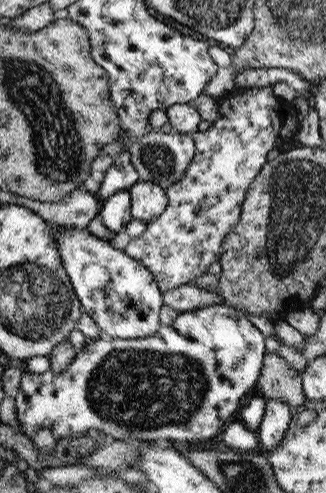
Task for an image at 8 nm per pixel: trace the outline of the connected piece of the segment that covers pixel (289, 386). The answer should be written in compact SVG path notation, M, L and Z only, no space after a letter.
M266 352L257 385L258 391L267 400L285 403L292 409L299 408L307 400L300 372L286 363L280 354Z

